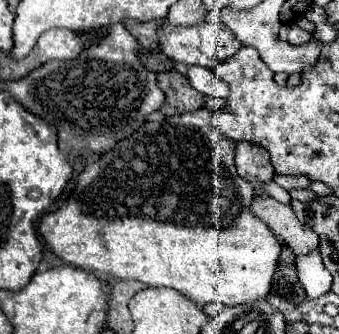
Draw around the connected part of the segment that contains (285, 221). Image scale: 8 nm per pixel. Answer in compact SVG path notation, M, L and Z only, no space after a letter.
M253 196L251 212L261 218L269 230L287 244L295 254L307 254L309 250L315 250L319 244L319 236L303 226L289 204L281 204L271 196Z

